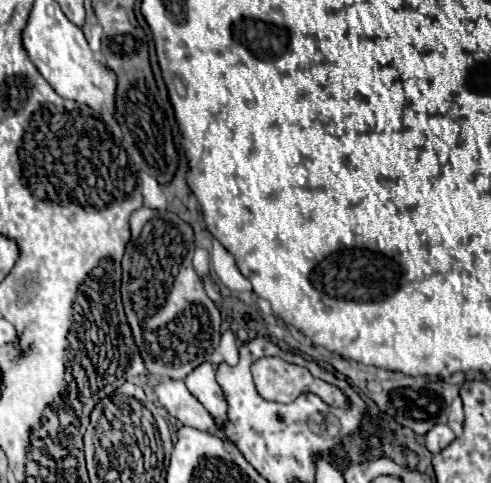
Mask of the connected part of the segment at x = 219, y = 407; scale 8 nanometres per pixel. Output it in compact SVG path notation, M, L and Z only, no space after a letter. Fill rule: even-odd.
M202 362L196 366L186 378L184 378L186 388L190 394L210 412L210 416L216 420L218 426L226 426L226 398L220 388L220 384L214 378L214 368L210 362Z

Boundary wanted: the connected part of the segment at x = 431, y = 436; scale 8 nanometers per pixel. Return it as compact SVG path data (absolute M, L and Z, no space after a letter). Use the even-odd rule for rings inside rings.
M434 426L428 434L426 434L426 448L432 452L432 454L438 454L442 448L446 448L452 440L454 440L454 432L448 428L448 426Z

